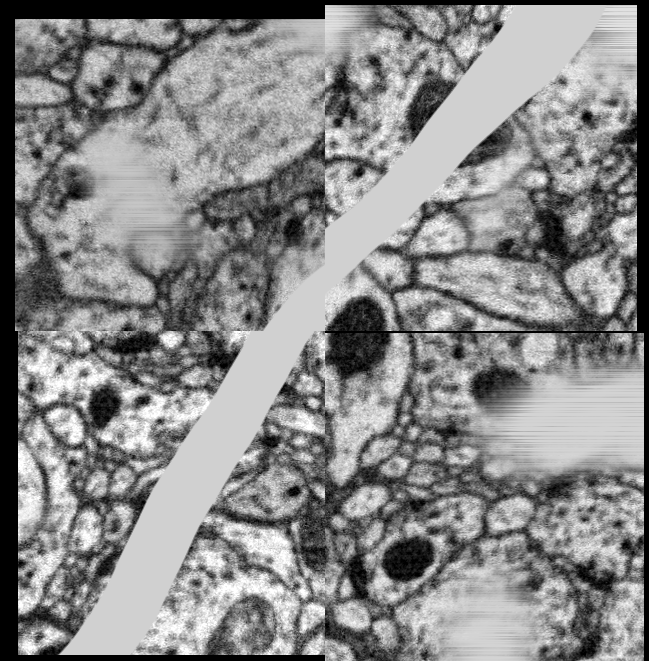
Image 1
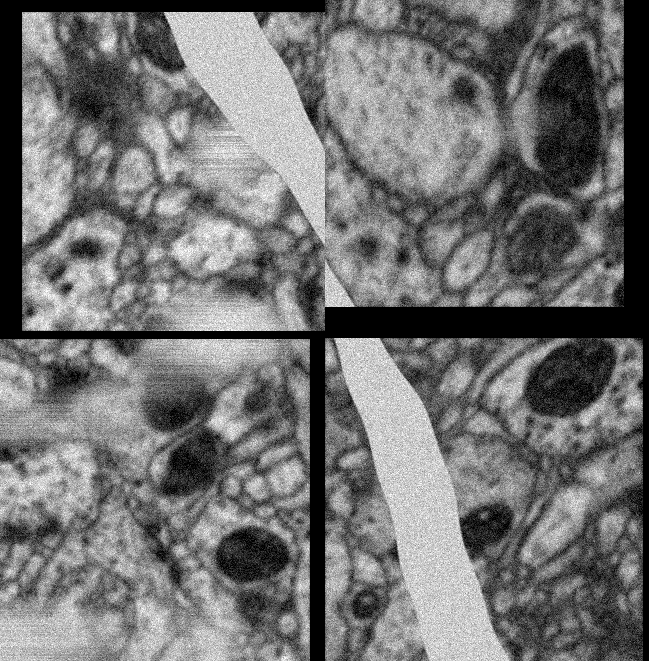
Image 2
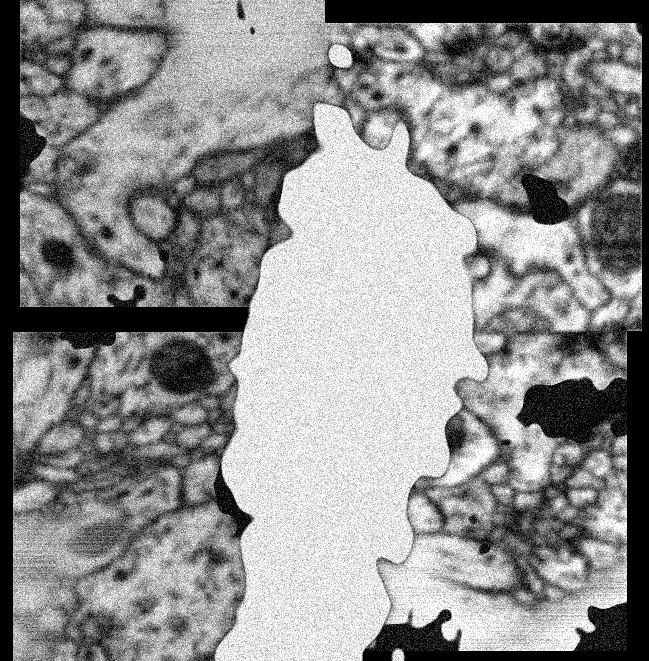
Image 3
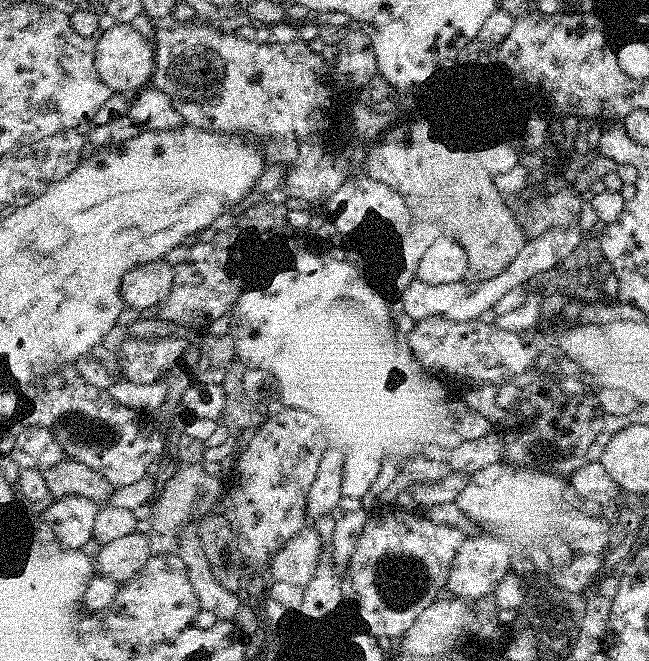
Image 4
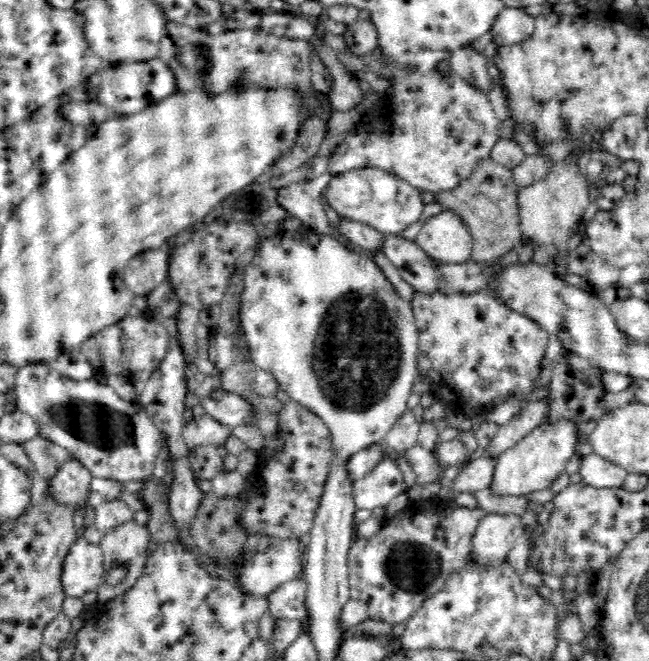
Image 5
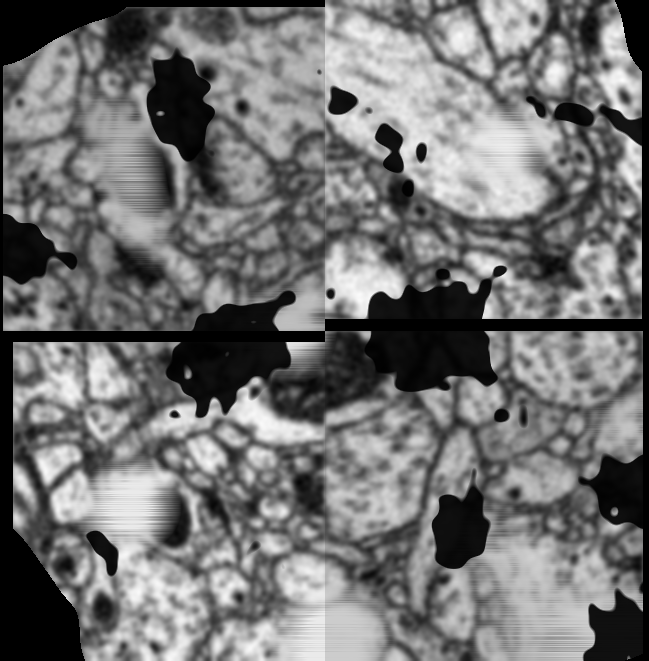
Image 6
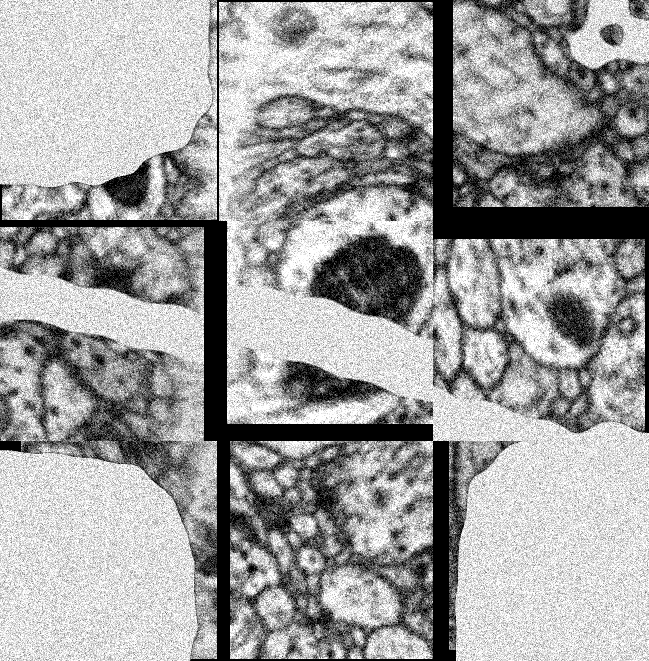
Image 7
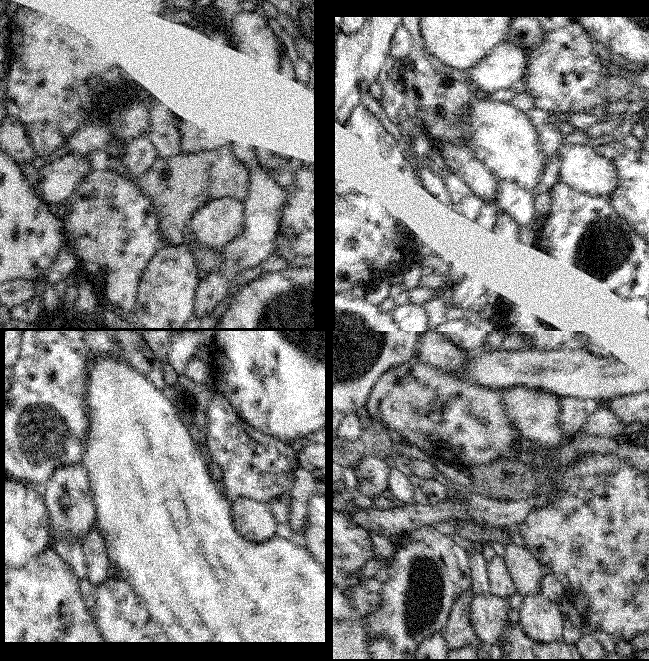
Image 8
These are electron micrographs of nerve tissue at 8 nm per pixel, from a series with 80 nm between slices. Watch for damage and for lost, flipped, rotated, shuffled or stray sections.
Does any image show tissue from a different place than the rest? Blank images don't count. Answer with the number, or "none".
2

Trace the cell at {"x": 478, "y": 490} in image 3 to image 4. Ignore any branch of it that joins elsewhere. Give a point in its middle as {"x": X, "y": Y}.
{"x": 471, "y": 211}

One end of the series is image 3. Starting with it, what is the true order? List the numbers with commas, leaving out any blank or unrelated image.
3, 1, 7, 6, 5, 8, 4

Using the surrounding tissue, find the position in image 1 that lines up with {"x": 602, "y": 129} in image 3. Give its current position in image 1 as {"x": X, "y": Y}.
{"x": 303, "y": 459}

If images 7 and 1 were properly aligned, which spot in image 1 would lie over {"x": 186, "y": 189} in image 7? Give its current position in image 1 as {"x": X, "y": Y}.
{"x": 152, "y": 364}

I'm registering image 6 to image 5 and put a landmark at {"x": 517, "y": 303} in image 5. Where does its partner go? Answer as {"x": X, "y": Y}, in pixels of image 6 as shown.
{"x": 433, "y": 488}

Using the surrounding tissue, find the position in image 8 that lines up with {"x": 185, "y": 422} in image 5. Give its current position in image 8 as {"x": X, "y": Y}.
{"x": 396, "y": 506}

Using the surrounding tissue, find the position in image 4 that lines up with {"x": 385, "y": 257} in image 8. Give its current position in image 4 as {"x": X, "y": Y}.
{"x": 440, "y": 378}

